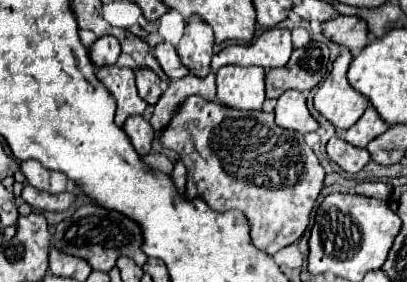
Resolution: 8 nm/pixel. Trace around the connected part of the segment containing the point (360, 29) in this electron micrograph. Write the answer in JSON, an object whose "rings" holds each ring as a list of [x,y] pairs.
{"rings":[[[336,16],[324,22],[322,34],[334,44],[346,46],[350,52],[360,52],[368,42],[366,24],[356,16]]]}

